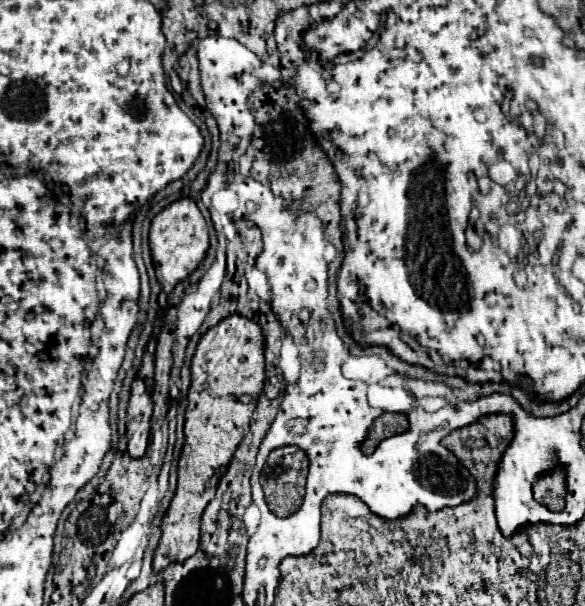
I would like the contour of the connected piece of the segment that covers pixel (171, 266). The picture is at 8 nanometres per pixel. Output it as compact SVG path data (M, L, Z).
M181 198L167 208L163 208L151 222L149 230L149 246L151 256L157 272L157 280L165 294L171 294L175 284L179 280L185 280L205 258L205 252L209 248L209 234L203 214L199 212L195 200Z

